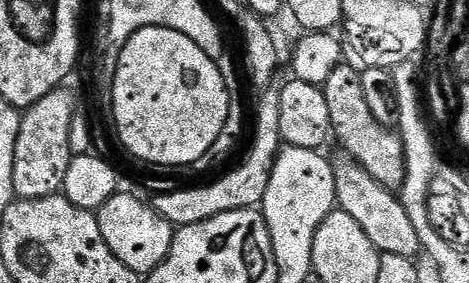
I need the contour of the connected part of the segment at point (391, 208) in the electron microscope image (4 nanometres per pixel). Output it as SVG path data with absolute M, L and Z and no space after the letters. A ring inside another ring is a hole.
M339 153L331 159L331 168L335 178L335 202L338 210L349 213L361 229L373 241L373 245L382 254L397 253L397 257L415 259L421 248L417 229L413 229L413 221L409 221L409 213L405 209L402 198L392 188L383 187L361 169L356 159L346 153Z

